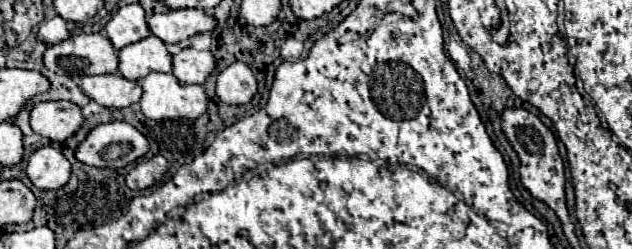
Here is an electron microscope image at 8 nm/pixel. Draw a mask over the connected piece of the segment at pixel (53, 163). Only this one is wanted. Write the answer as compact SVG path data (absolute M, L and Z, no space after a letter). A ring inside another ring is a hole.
M43 146L29 156L27 176L37 188L59 190L69 182L71 162L53 146Z

